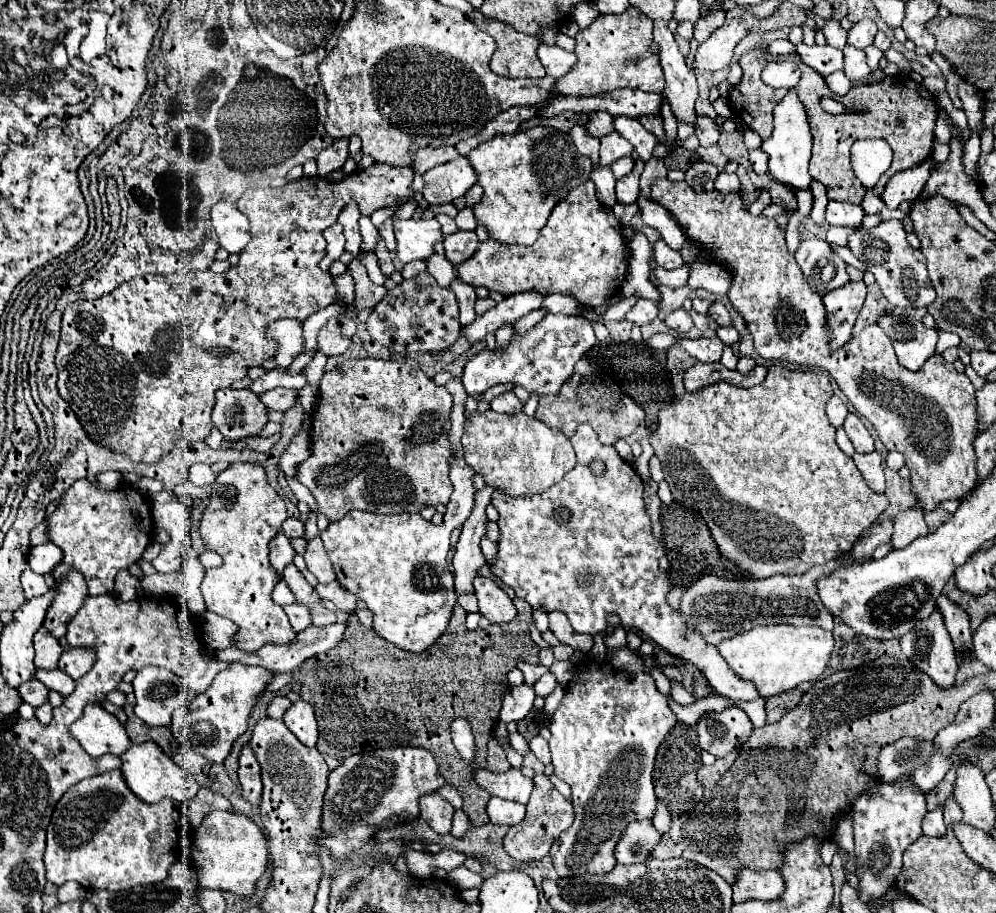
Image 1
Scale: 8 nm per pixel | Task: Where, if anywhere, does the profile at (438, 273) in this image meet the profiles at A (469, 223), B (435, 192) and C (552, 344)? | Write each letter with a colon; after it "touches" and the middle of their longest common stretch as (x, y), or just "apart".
A: apart
B: apart
C: apart

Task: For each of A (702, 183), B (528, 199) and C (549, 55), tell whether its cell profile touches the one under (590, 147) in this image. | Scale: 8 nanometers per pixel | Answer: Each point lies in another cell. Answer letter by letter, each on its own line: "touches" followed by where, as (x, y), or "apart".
A: apart
B: touches (578, 150)
C: apart

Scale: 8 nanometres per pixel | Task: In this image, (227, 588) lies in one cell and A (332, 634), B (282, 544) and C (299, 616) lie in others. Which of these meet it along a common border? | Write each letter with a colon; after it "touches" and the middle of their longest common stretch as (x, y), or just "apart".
A: touches (265, 645)
B: touches (268, 555)
C: touches (288, 619)

